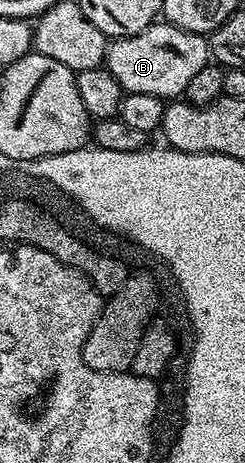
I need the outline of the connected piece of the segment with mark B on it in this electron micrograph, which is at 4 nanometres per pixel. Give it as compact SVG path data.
M155 23L131 37L113 38L106 47L104 67L126 93L178 99L185 94L188 82L211 61L210 42L203 34L189 33L169 23Z

